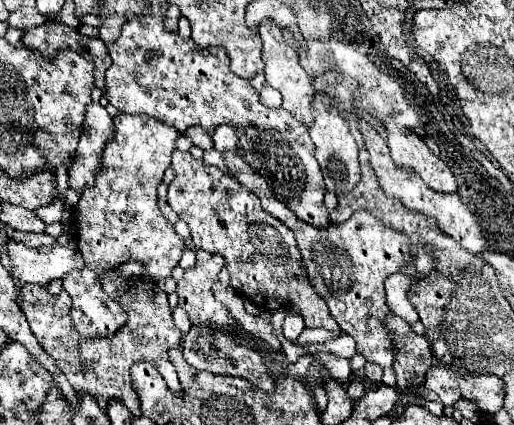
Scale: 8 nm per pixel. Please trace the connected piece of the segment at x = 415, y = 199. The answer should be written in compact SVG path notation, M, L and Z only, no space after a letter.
M363 135L365 139L365 147L371 155L371 167L375 169L377 173L377 179L379 179L379 185L383 191L387 191L389 197L397 197L403 201L405 207L413 209L413 211L421 211L423 215L431 215L439 221L439 227L451 235L457 243L461 243L467 251L471 251L473 255L481 253L483 249L489 247L489 241L487 241L487 235L481 231L479 223L477 223L477 217L469 211L469 207L463 203L463 201L457 201L457 193L439 193L439 191L431 191L431 187L427 187L423 183L423 179L419 179L419 175L415 175L415 171L407 171L405 167L397 167L389 155L389 147L385 145L385 141L379 137L379 135Z

